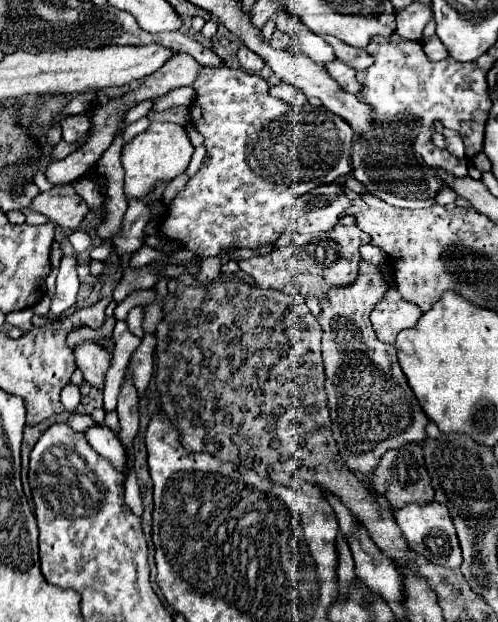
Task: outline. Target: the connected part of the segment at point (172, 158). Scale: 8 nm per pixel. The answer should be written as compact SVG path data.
M153 122L149 128L141 134L137 134L121 154L121 162L125 168L125 196L145 200L151 196L157 182L171 182L175 176L183 174L191 162L193 156L193 144L189 142L189 136L183 126L171 124L171 122Z

